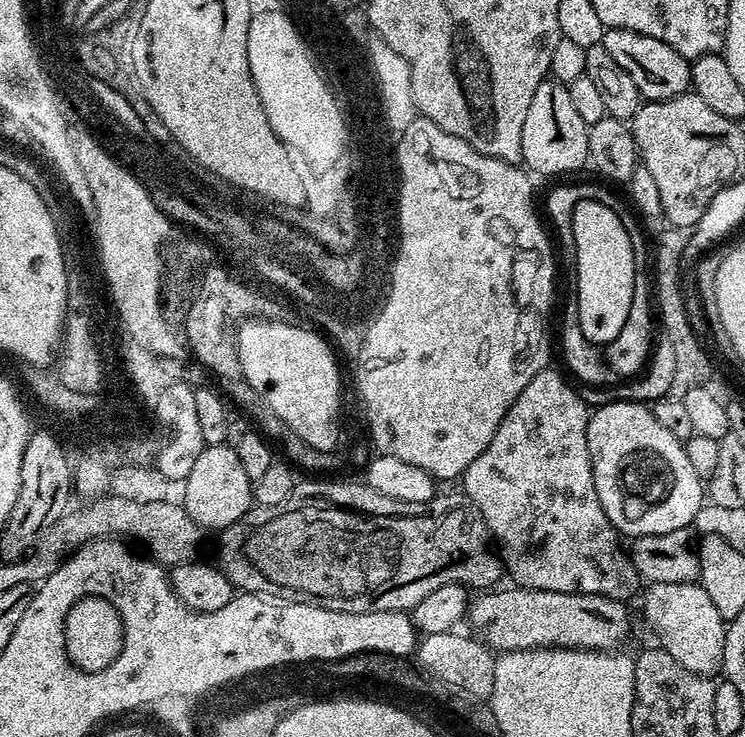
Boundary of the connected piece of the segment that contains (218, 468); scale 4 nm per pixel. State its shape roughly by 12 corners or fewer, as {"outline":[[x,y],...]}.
{"outline":[[210,444],[183,481],[184,509],[223,530],[253,507],[235,447]]}

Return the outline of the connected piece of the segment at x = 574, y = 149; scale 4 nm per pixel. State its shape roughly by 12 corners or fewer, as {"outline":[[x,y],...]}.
{"outline":[[567,87],[534,90],[522,164],[560,176],[588,159],[588,125]]}

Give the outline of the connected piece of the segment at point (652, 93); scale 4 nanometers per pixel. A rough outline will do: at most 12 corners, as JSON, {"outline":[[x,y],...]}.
{"outline":[[610,28],[606,54],[641,97],[669,100],[692,83],[692,65],[666,42]]}

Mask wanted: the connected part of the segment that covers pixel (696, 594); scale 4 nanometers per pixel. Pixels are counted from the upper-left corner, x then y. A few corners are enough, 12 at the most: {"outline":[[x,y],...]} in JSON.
{"outline":[[700,583],[648,584],[655,643],[699,676],[724,667],[726,621]]}

